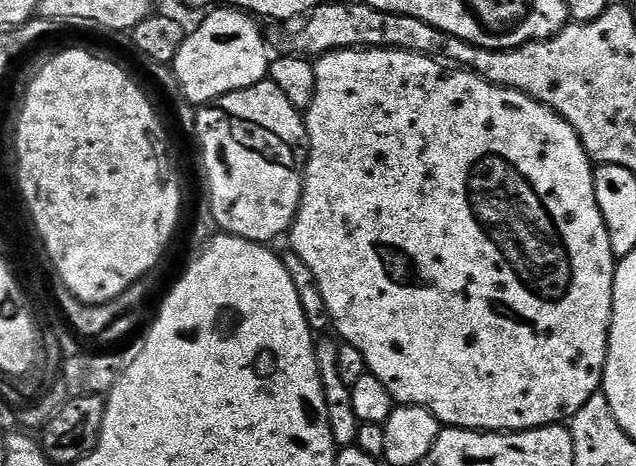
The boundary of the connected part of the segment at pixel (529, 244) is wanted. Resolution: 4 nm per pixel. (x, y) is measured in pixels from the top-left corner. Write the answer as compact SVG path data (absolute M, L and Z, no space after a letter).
M340 48L337 52L328 52L317 57L316 94L312 106L305 109L306 138L308 155L306 157L306 174L302 186L302 204L298 208L298 217L288 233L292 252L299 255L314 273L319 291L323 295L330 313L333 331L338 331L351 348L364 354L369 375L380 378L384 386L399 404L415 404L427 408L439 424L447 428L467 428L473 432L527 432L533 428L548 428L551 424L569 421L602 387L602 376L606 373L606 355L610 349L610 319L614 317L614 270L616 257L600 206L596 202L594 189L594 170L590 155L584 150L574 127L560 114L556 114L547 104L536 102L531 96L525 96L511 88L501 88L469 70L450 70L442 72L443 65L435 57L421 52L402 52L398 48Z

